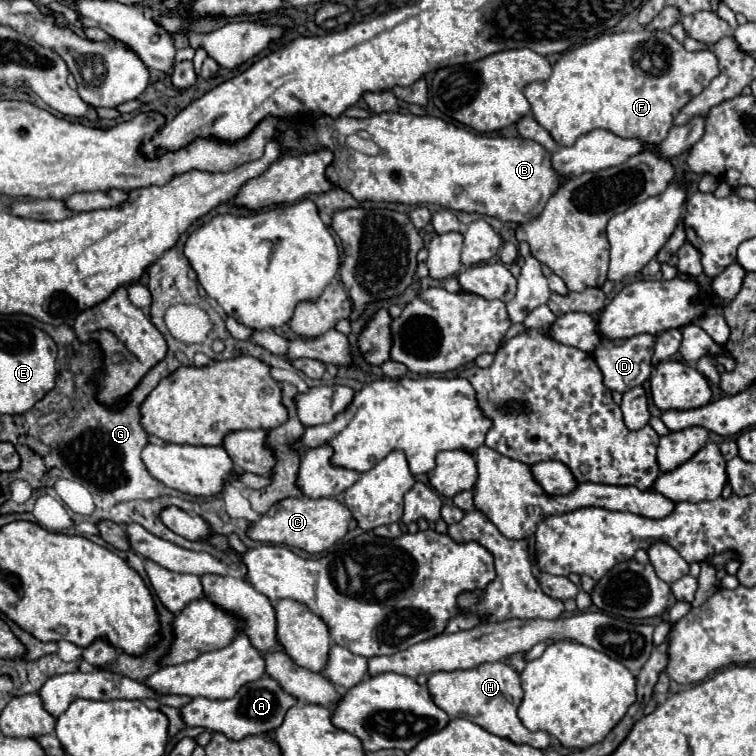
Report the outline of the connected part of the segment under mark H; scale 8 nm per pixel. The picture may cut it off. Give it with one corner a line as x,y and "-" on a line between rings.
485,662
471,670
433,672
427,680
427,690
433,696
433,702
451,718
479,716
479,726
483,726
491,734
509,738
515,744
529,744
539,750
545,750
551,742
547,732
531,732
521,724
517,708
521,704
523,688
519,682
519,674
507,662

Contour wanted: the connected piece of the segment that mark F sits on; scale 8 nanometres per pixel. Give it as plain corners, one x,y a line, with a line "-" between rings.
643,28
639,32
605,34
589,44
561,54
547,82
533,82
523,92
531,102
535,120
559,146
571,146
579,136
597,128
609,130
619,138
637,138
645,144
659,144
673,126
677,112
693,96
703,92
717,74
717,58
711,50
687,52
669,32
649,32

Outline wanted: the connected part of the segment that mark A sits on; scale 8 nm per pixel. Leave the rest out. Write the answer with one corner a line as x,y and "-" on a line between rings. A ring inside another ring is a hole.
263,676
261,680
255,680
253,684
245,684
237,696
229,700
205,700
205,698
195,698
187,706
179,710
181,720
187,726
203,726
211,732
223,732
231,740
241,740
251,734
271,734
281,722
285,712
295,706
297,700
289,696
277,680

